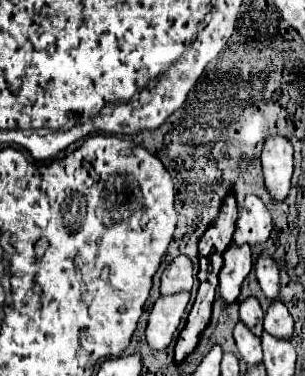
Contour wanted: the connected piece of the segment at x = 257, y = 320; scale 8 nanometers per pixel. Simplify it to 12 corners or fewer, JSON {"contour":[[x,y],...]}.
{"contour":[[255,297],[239,303],[239,317],[255,335],[263,331],[263,309]]}

